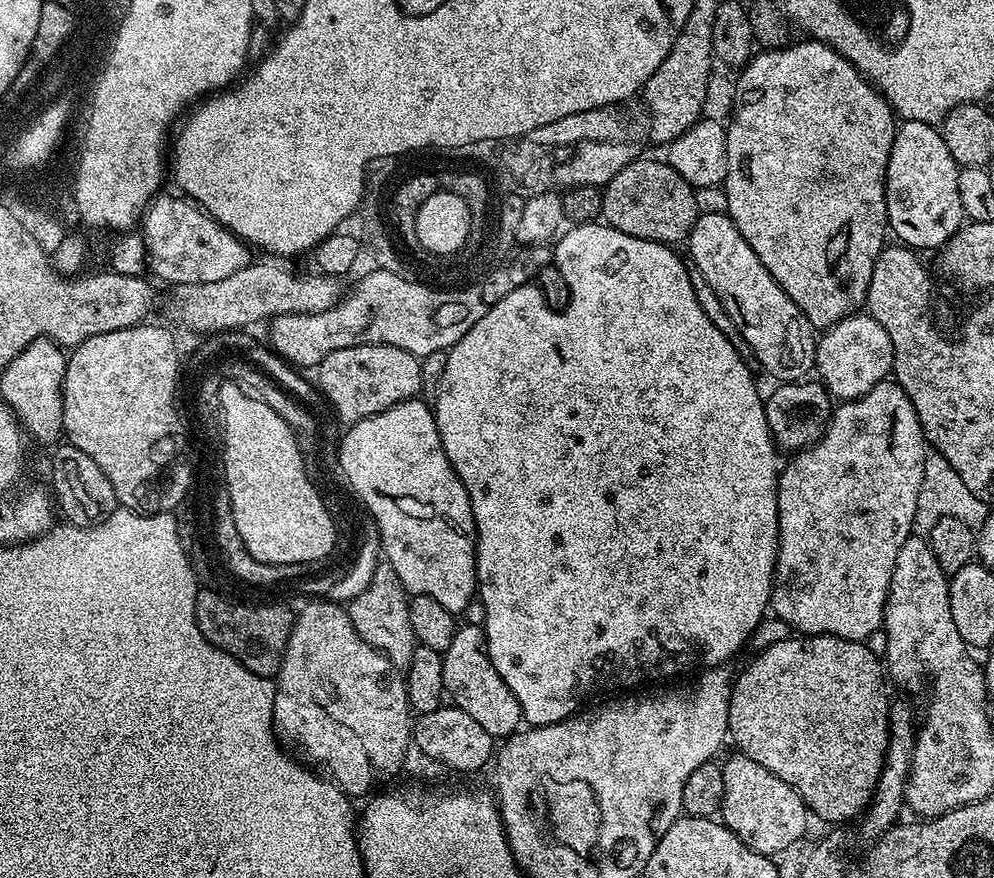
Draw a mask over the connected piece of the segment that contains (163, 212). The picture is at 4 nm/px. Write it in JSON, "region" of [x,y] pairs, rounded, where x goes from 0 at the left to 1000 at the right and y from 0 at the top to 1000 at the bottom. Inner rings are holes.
{"region":[[[158,222],[143,247],[147,301],[159,318],[166,319],[169,326],[223,321],[223,317],[251,301],[251,279],[230,260],[222,257],[200,232],[184,222],[165,222]]]}

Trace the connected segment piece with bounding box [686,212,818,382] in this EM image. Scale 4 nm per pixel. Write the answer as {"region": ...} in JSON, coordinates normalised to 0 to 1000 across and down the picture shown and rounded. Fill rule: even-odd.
{"region":[[[705,241],[701,245],[698,257],[694,262],[690,281],[692,281],[693,289],[696,290],[695,304],[699,306],[702,314],[702,309],[704,309],[704,314],[712,322],[713,330],[724,341],[729,358],[736,363],[737,371],[744,377],[745,385],[753,391],[754,399],[761,404],[762,412],[766,415],[765,419],[779,426],[786,435],[808,434],[812,429],[809,427],[813,423],[816,425],[821,413],[822,379],[807,358],[807,353],[803,353],[801,345],[791,335],[791,330],[787,330],[787,326],[783,326],[783,321],[779,321],[775,308],[771,308],[771,303],[767,303],[763,289],[759,289],[759,285],[755,285],[751,271],[746,271],[740,254],[726,241],[722,244]]]}

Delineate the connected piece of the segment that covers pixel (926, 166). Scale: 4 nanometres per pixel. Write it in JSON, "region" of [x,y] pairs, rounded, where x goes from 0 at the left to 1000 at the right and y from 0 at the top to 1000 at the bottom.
{"region":[[[909,137],[902,145],[901,156],[895,171],[893,190],[889,194],[889,224],[891,226],[891,244],[893,260],[902,269],[906,279],[919,285],[939,282],[945,285],[957,269],[971,254],[968,230],[964,226],[964,198],[966,191],[962,181],[952,171],[952,162],[945,149],[937,141],[929,141],[923,137]]]}

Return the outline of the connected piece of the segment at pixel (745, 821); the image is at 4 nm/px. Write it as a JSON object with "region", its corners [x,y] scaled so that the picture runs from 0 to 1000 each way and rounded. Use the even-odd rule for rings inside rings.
{"region":[[[737,859],[732,867],[727,867],[728,876],[728,908],[724,915],[722,926],[723,933],[729,938],[743,957],[755,968],[759,968],[768,975],[780,976],[781,970],[789,970],[792,966],[797,966],[809,952],[809,946],[813,943],[815,926],[799,897],[787,886],[775,882],[771,872],[763,872],[754,861]]]}

